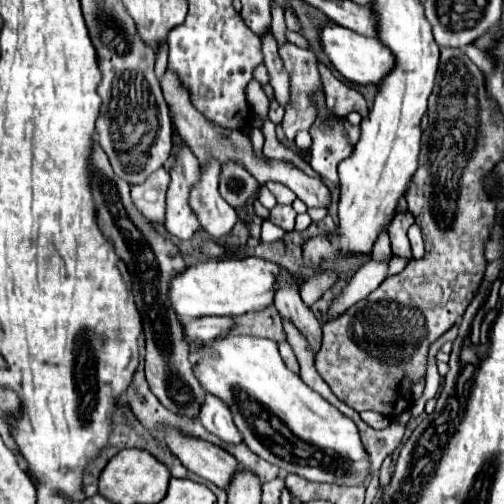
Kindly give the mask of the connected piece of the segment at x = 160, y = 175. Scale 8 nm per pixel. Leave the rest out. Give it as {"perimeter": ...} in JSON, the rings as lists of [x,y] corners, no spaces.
{"perimeter":[[[164,167],[156,171],[150,179],[140,185],[133,185],[130,191],[134,205],[150,223],[165,224],[166,192],[170,183],[170,175]]]}

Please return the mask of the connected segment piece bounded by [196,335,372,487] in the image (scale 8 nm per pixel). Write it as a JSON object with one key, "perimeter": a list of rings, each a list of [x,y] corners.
{"perimeter":[[[224,335],[222,339],[216,339],[208,347],[208,351],[200,351],[200,359],[196,365],[200,385],[206,391],[220,397],[230,407],[234,423],[242,433],[244,443],[262,459],[278,465],[288,473],[296,473],[308,481],[356,487],[366,485],[372,479],[370,455],[364,443],[360,441],[356,423],[348,419],[344,413],[340,413],[326,399],[322,399],[308,385],[304,385],[304,381],[284,365],[274,341],[246,335]]]}

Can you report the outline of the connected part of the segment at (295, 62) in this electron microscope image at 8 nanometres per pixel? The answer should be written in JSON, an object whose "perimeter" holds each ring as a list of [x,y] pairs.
{"perimeter":[[[284,43],[278,47],[278,55],[284,63],[284,69],[288,71],[290,75],[290,101],[288,105],[284,107],[284,119],[282,119],[282,129],[288,137],[288,141],[294,141],[296,133],[302,131],[302,129],[310,129],[310,125],[314,123],[316,119],[316,109],[312,107],[312,101],[310,101],[310,95],[314,94],[318,90],[322,90],[322,83],[320,74],[317,67],[317,58],[312,51],[307,49],[300,49],[293,43]]]}

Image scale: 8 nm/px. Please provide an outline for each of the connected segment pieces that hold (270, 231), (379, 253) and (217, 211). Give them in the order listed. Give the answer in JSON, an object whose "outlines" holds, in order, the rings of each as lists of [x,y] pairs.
{"outlines":[[[[264,221],[264,223],[262,223],[262,235],[260,235],[260,239],[262,239],[264,243],[272,243],[272,241],[282,239],[282,237],[284,237],[284,233],[286,233],[286,231],[282,231],[280,227],[276,227],[274,223]]],[[[387,228],[383,229],[375,242],[371,254],[376,261],[385,261],[391,257],[391,244]]],[[[210,159],[210,163],[200,167],[200,179],[190,189],[188,203],[198,217],[202,229],[206,229],[214,239],[228,245],[228,233],[238,221],[236,211],[220,197],[218,193],[218,177],[220,177],[220,163]]]]}

